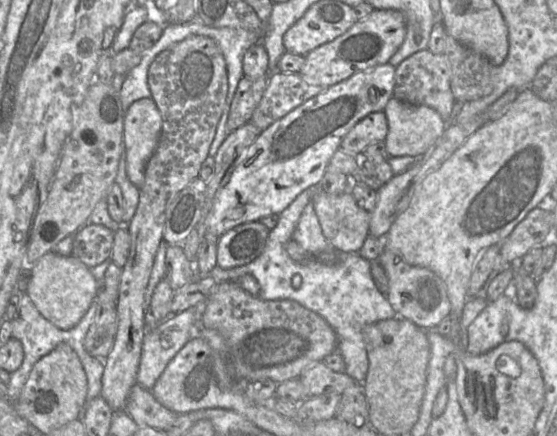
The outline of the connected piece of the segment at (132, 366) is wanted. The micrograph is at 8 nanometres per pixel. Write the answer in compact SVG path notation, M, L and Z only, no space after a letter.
M189 36L157 55L148 70L148 85L161 113L162 126L157 148L146 166L144 184L139 189L136 212L127 224L131 246L120 277L117 332L114 345L104 359L100 392L113 412L125 409L130 389L136 384L146 331L144 292L163 239L166 211L175 196L199 176L223 113L228 76L222 51L209 37Z

